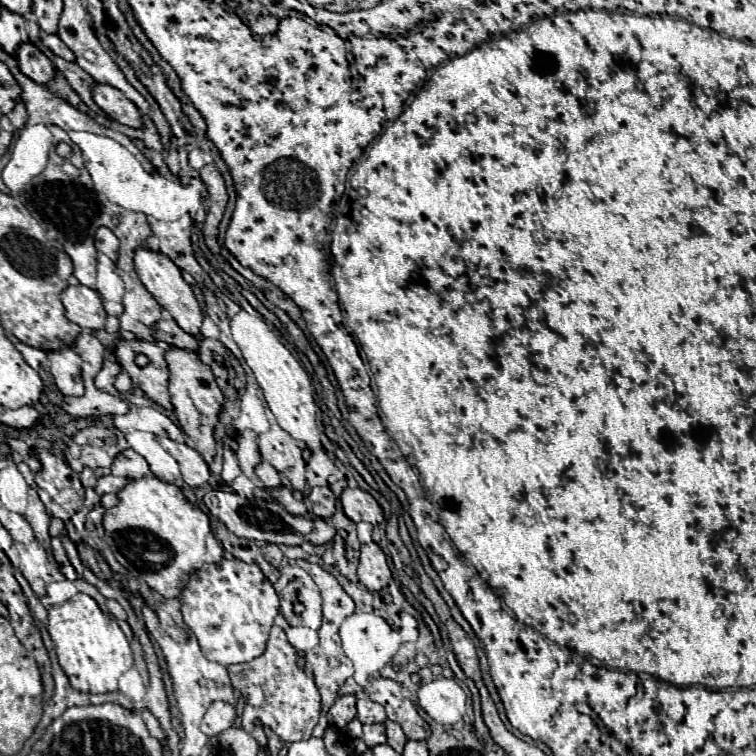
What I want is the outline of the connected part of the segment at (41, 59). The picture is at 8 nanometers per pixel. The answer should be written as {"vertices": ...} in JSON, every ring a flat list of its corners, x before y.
{"vertices":[[25,42,17,48,17,62,21,72,31,80,37,80,37,84,47,84,55,76,55,68,51,60,31,42]]}

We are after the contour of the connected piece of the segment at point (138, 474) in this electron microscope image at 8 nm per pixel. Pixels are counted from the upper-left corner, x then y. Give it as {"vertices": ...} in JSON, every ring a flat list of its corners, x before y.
{"vertices":[[127,448,125,452,117,454,113,466,111,466,111,474,115,476,123,476,123,478,129,478,129,480,137,480,137,478,143,478,147,476,151,470,149,470,149,464,147,460,137,454,135,450]]}

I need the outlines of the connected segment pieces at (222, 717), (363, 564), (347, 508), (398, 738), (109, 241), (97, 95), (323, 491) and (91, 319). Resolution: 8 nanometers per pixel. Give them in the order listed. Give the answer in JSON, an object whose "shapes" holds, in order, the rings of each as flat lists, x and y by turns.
{"shapes":[[[213,702,211,708,207,710,203,722,201,722,201,730,203,734,207,734,209,738,221,734,223,730,233,726,235,720,235,706,227,704,227,702]],[[371,542,361,548,361,556,357,567,358,580,367,590,383,590,391,580,391,570,387,566,387,558,379,544]],[[345,488,341,492,339,500,341,500,343,512,353,522,369,522,369,524,383,522,383,510,369,492,365,492,361,488,355,488,355,490]],[[387,720,385,726,387,726,387,744,389,744,395,752,401,754,401,752,403,752,403,746,405,746,405,742,407,742,401,726,399,726,397,722,391,722,391,720]],[[101,226,101,228,97,228,97,232,95,232,95,248,101,250,101,252,105,252,105,254,115,262,115,260,117,260,119,240,117,240,117,236,115,236,109,228]],[[97,84,93,86,93,100,95,104,107,112,113,120,131,126,131,128,141,128,141,112,137,106,125,98,125,94,109,84]],[[323,486,323,488,311,488,309,500,313,504,313,514,315,516,327,520,327,518,331,518,335,514,335,502,337,502,337,498,335,498,335,494,327,486]],[[69,286,61,292,61,302,65,306,65,314,71,322,79,324,87,330,101,330,105,326,105,310,101,298,95,290,87,286]]]}

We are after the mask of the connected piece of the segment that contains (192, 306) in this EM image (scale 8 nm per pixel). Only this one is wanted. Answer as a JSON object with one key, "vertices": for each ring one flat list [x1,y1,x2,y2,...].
{"vertices":[[139,248,135,252,135,270,143,282,143,286,151,292,151,296,175,318,175,322,179,324,181,330,185,330,191,336,201,338,201,324,203,324,203,312,195,300,195,294,191,290,191,286,183,280,181,270,161,252,153,252,149,248]]}

